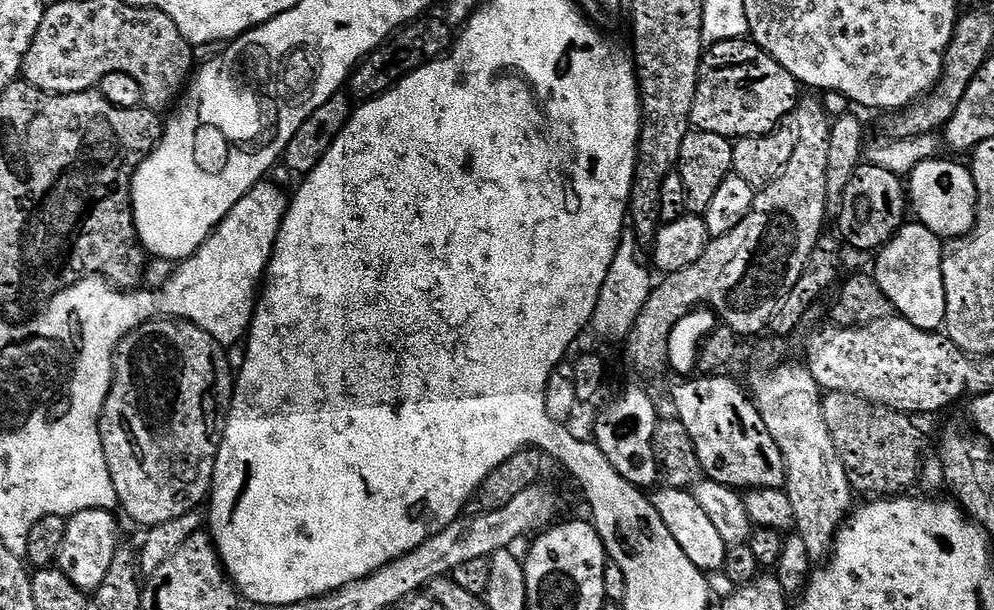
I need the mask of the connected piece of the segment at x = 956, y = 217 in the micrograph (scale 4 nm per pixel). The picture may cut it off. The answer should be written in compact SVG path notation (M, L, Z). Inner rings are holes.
M944 159L924 160L917 168L913 168L906 180L906 192L910 197L910 204L914 212L916 208L915 219L919 223L929 228L935 236L959 238L976 227L976 187L972 173L965 165L963 168L962 165L955 164L952 160Z

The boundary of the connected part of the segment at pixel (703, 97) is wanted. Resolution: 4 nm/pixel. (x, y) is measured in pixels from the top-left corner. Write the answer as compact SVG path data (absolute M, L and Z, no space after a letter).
M772 66L769 72L764 68L716 68L713 72L705 71L696 85L696 96L692 99L691 127L729 138L767 136L785 123L784 116L793 115L798 104L796 88L798 89L798 81L776 66Z

